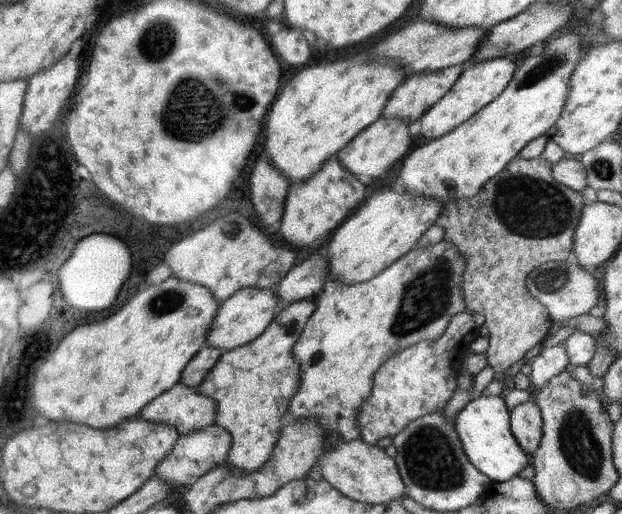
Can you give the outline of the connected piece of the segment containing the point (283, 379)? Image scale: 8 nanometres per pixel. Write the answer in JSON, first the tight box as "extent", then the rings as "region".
{"extent":[197,297,316,472],"region":[[[316,297],[295,300],[274,315],[272,322],[258,338],[238,346],[222,355],[208,371],[205,379],[197,386],[200,394],[206,394],[217,402],[216,416],[213,424],[225,428],[232,435],[232,444],[226,460],[231,470],[254,472],[271,458],[283,423],[280,419],[286,412],[289,400],[300,386],[300,365],[292,356],[292,347],[303,331],[304,325],[316,308]]]}

